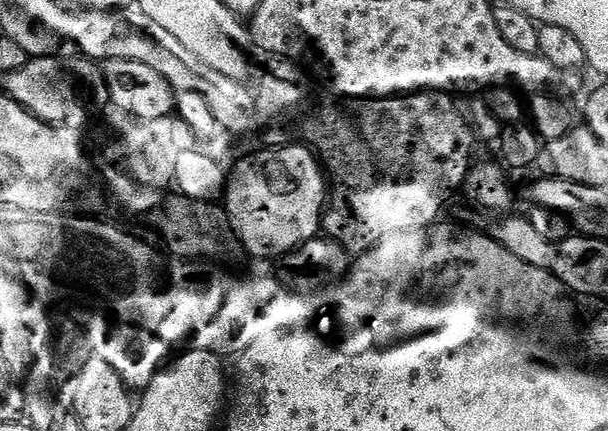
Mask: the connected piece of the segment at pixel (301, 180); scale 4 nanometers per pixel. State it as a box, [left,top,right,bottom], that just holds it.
[225,143,329,257]

